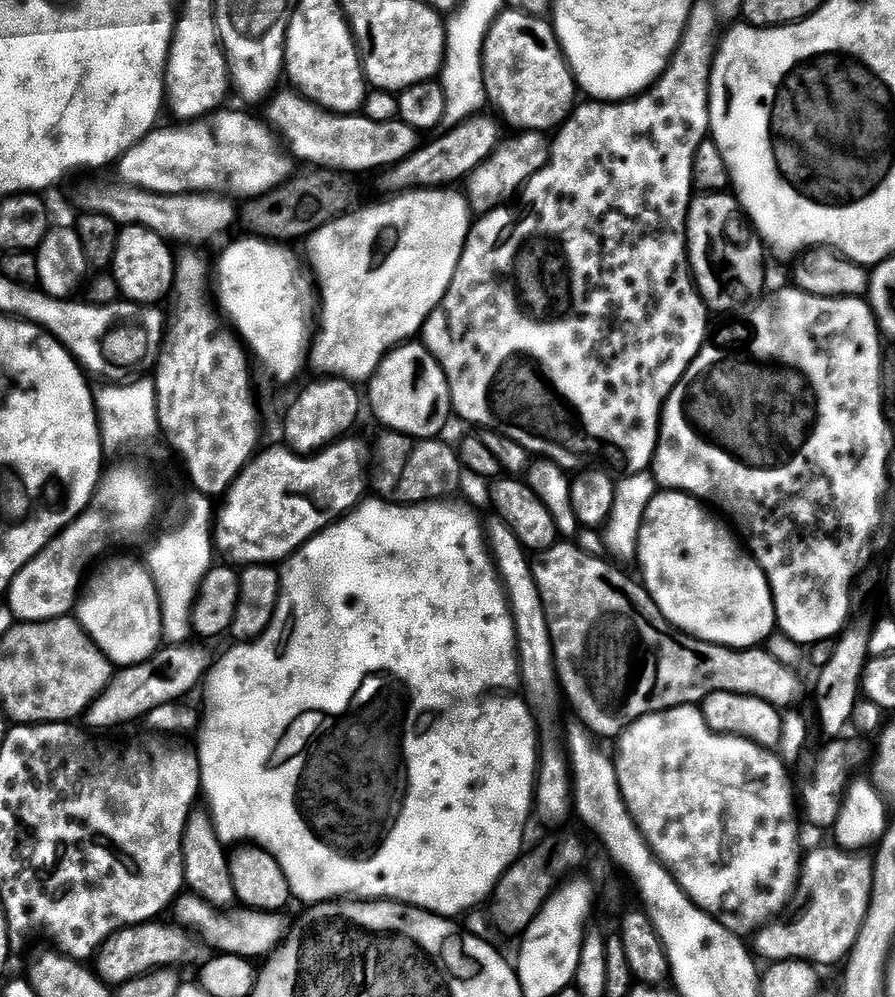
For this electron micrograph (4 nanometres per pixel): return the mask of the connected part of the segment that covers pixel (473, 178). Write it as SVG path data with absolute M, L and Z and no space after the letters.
M521 131L513 140L505 139L500 147L493 152L489 160L479 164L467 177L466 194L470 204L477 213L492 212L494 209L507 205L508 200L517 195L534 174L541 172L552 159L552 140L543 132Z

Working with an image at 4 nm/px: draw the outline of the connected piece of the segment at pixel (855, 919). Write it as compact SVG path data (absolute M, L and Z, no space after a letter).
M831 847L816 848L803 857L794 893L796 916L789 920L773 919L757 931L760 933L756 936L754 952L761 961L806 960L817 965L832 964L835 960L843 961L856 945L872 902L874 860L860 850Z

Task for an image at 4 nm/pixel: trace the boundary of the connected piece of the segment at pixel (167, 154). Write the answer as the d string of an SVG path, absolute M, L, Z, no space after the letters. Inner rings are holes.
M217 111L211 118L191 126L157 127L120 157L119 183L163 196L227 190L232 194L238 192L255 198L271 192L293 175L293 157L282 149L263 119L255 120L244 112L228 111Z

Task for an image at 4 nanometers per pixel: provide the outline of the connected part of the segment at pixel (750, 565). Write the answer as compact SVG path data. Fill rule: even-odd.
M657 491L640 521L636 556L644 571L642 583L654 598L658 610L662 610L664 617L675 628L697 636L699 640L721 644L724 648L755 648L763 645L763 640L778 628L768 579L764 577L764 570L752 553L742 550L741 541L734 535L733 529L727 523L719 524L714 517L708 516L707 511L709 509L701 501L687 492Z

